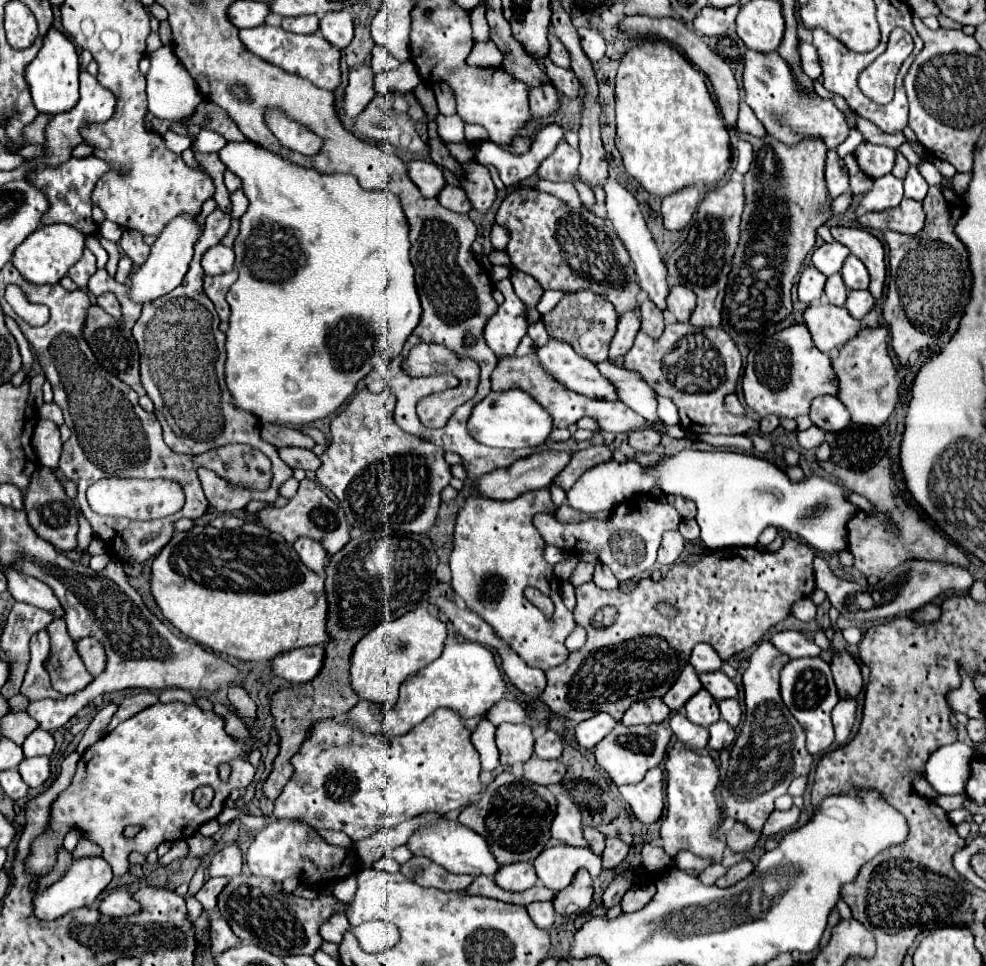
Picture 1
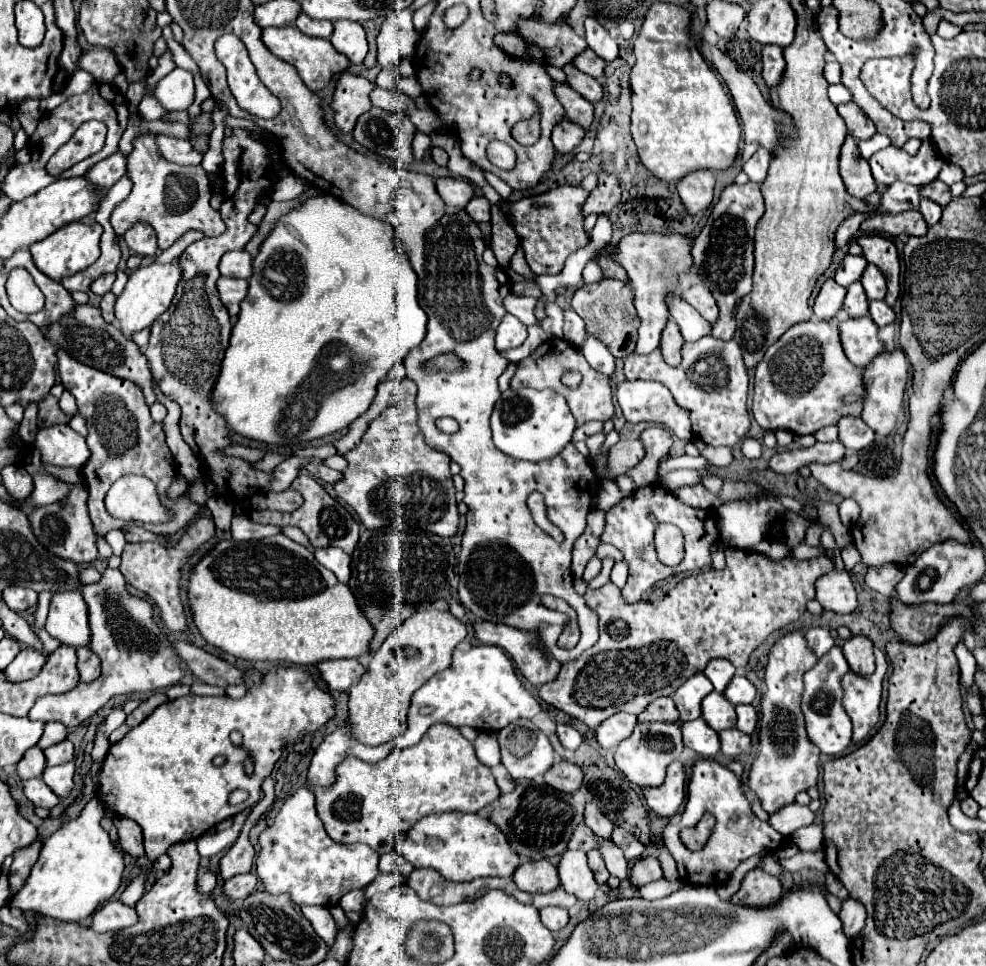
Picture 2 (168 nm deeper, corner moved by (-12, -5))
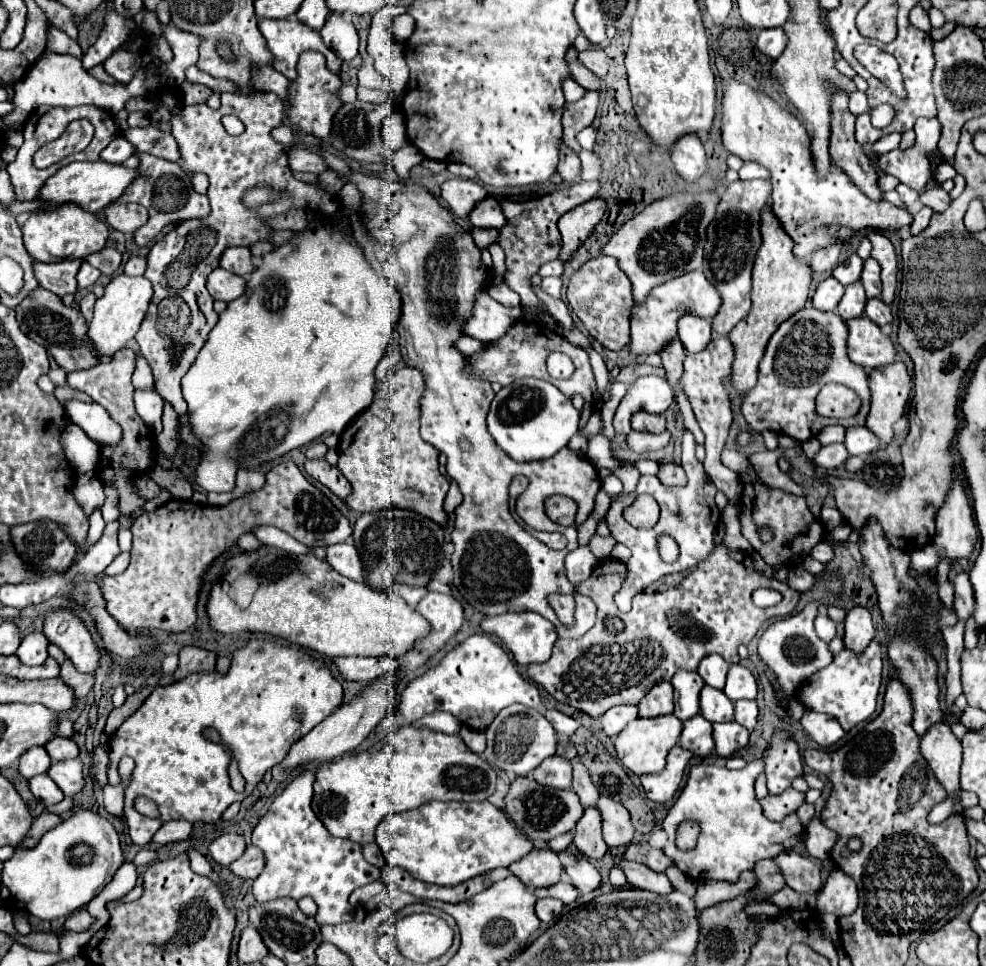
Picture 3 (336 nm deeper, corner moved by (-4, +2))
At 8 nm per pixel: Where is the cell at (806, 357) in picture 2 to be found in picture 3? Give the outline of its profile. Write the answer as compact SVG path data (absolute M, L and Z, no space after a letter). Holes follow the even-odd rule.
M807 306L799 312L795 312L789 320L785 320L775 330L775 334L771 336L767 350L765 350L765 356L759 364L759 382L749 392L745 402L741 404L741 414L743 414L743 418L747 420L747 424L751 426L753 432L763 432L763 430L771 430L771 432L779 432L779 434L783 432L785 436L791 436L797 442L805 442L805 440L817 436L821 432L821 428L825 428L829 424L845 424L843 420L823 418L815 412L815 396L819 394L821 386L825 386L827 382L847 384L849 388L853 388L863 400L859 414L853 416L853 418L867 418L869 402L871 402L869 374L865 372L865 368L853 364L847 356L847 324L845 324L845 320L841 320L841 316L837 312L821 312L817 308Z

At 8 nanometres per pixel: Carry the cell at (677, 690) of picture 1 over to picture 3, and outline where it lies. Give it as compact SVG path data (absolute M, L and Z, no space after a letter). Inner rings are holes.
M677 672L671 680L675 688L675 716L681 720L689 720L699 714L699 692L705 686L697 672Z

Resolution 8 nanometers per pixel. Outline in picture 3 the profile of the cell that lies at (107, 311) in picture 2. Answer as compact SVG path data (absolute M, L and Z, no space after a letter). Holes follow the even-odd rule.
M89 292L89 294L79 302L79 312L81 312L81 316L83 316L85 320L89 320L89 318L93 316L93 304L95 304L95 300L97 300L95 294Z

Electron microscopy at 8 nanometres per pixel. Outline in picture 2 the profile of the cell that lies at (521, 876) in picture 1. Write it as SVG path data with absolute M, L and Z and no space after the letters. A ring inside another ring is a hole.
M547 859L527 861L515 869L513 883L517 885L517 889L527 893L545 893L559 887L559 877L555 865Z

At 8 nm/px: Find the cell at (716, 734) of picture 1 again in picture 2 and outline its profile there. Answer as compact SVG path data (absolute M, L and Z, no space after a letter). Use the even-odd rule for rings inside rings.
M725 729L725 731L719 731L719 737L721 737L721 753L725 757L741 757L743 753L749 751L751 747L751 737L741 733L739 729Z

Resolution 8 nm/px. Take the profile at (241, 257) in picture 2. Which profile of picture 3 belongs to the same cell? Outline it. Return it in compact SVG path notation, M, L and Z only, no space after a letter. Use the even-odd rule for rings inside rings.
M227 248L221 256L221 266L237 276L245 276L255 270L249 248Z

